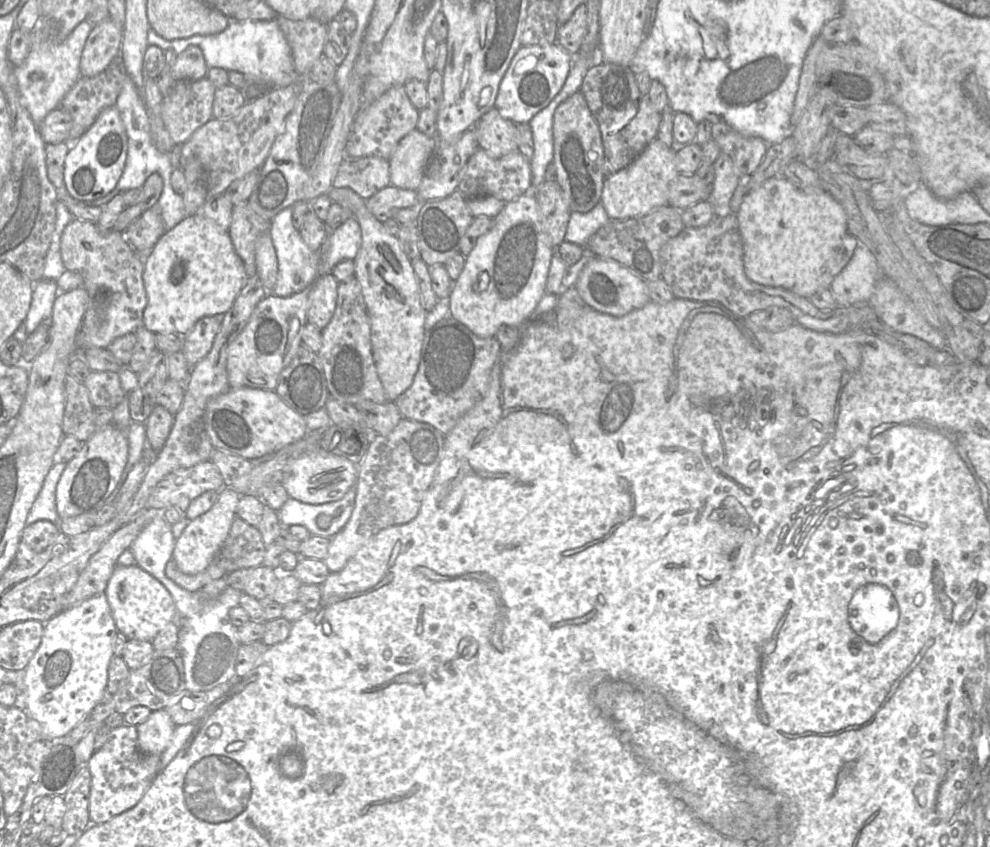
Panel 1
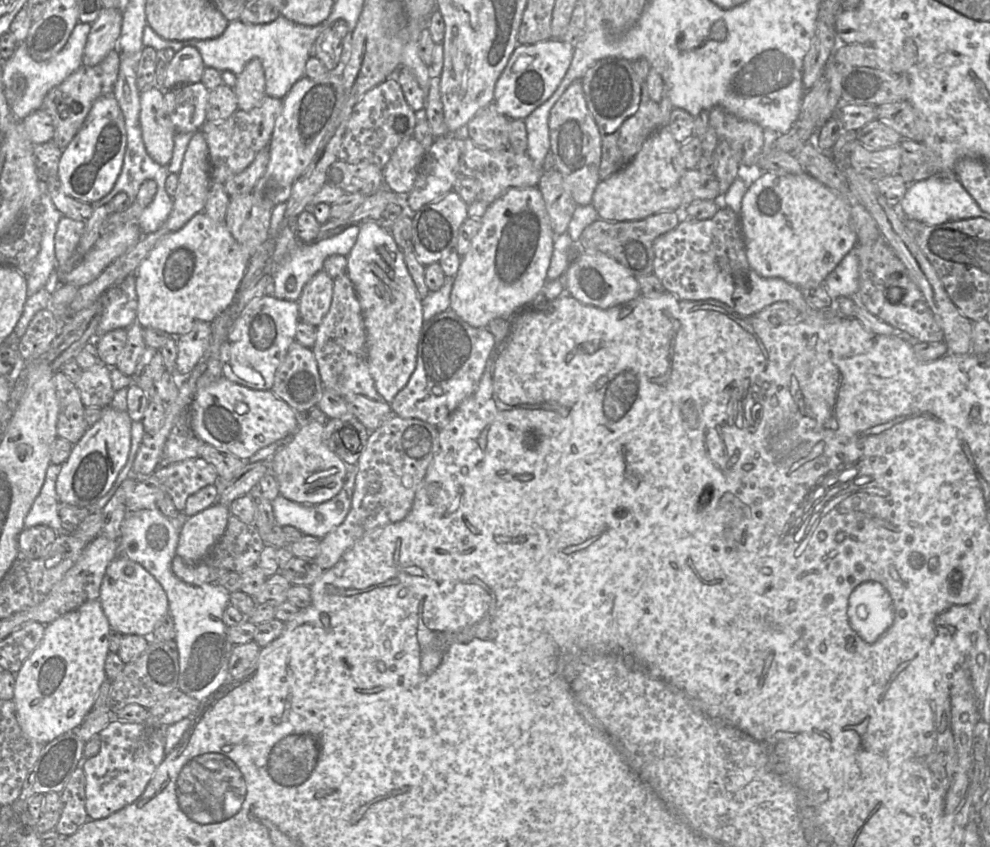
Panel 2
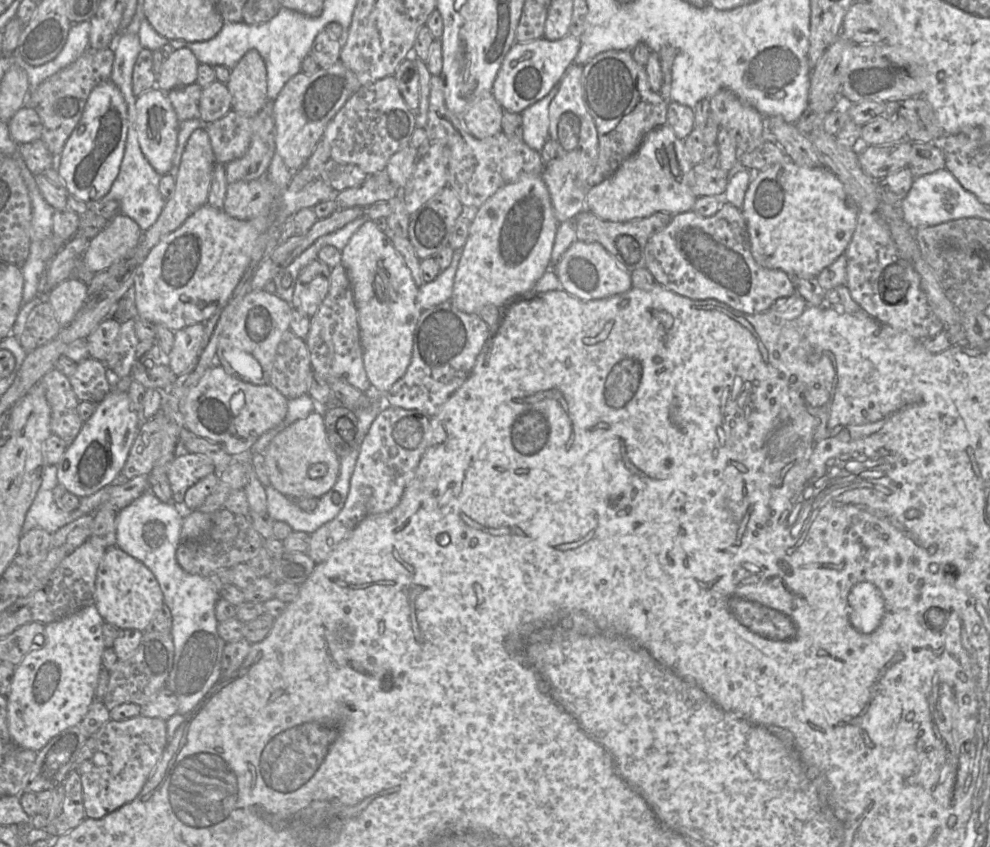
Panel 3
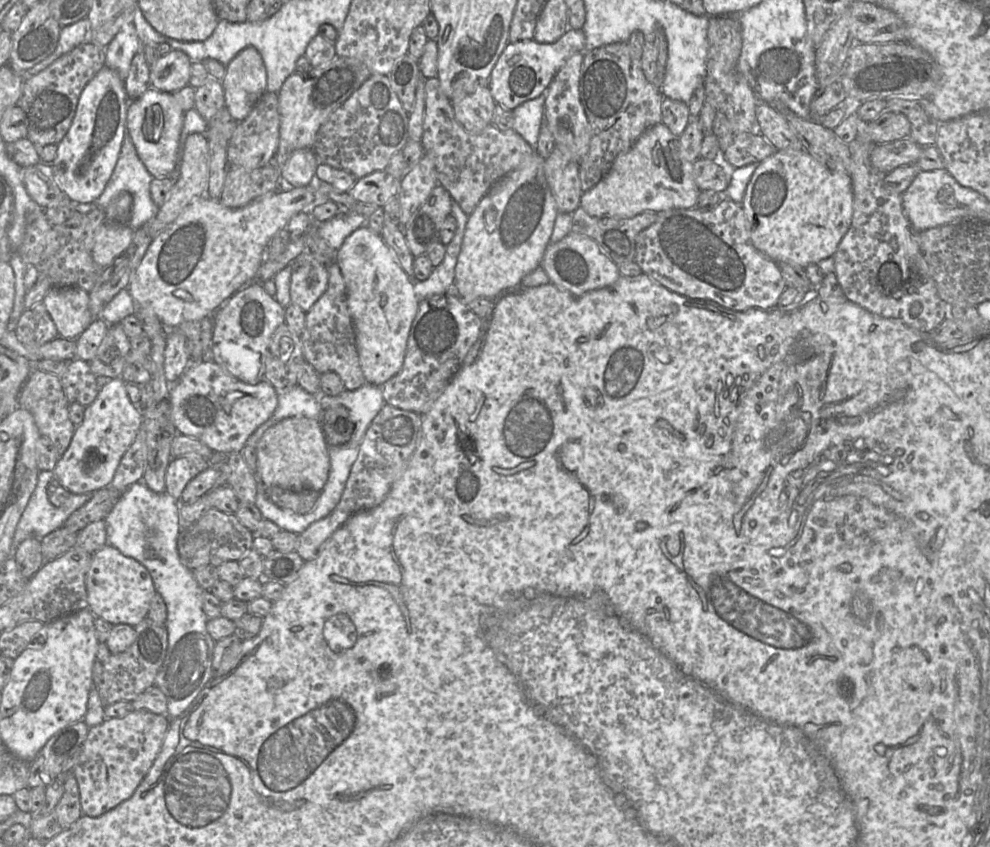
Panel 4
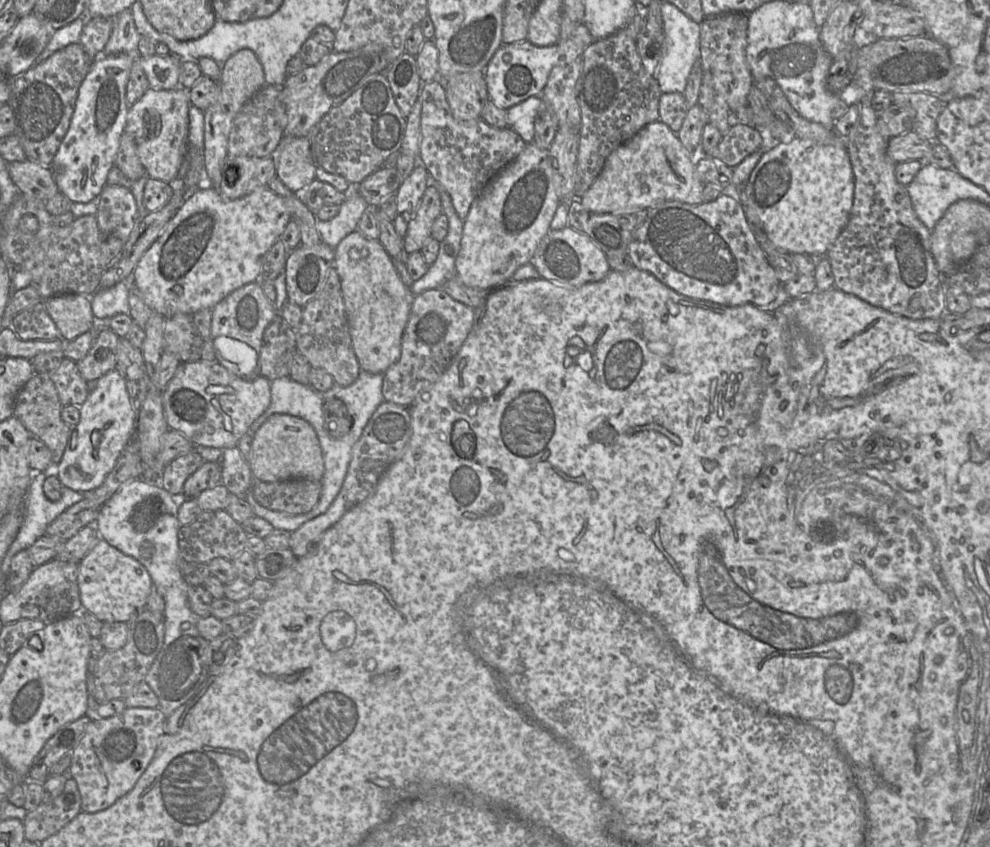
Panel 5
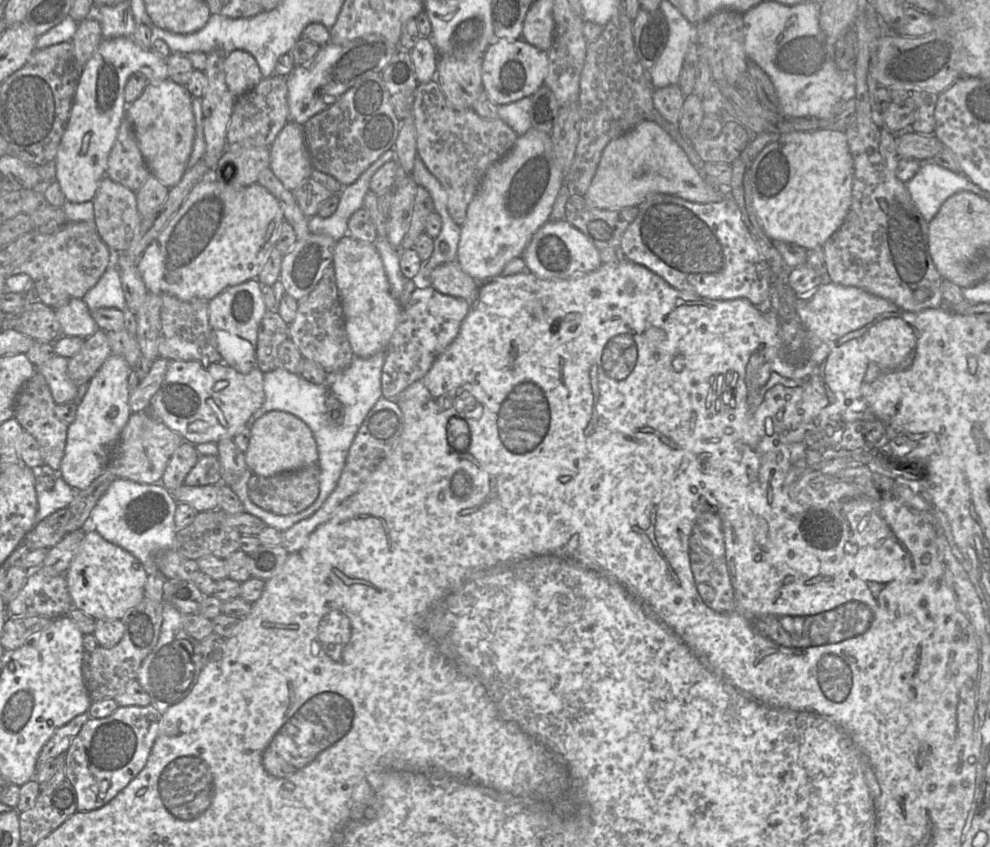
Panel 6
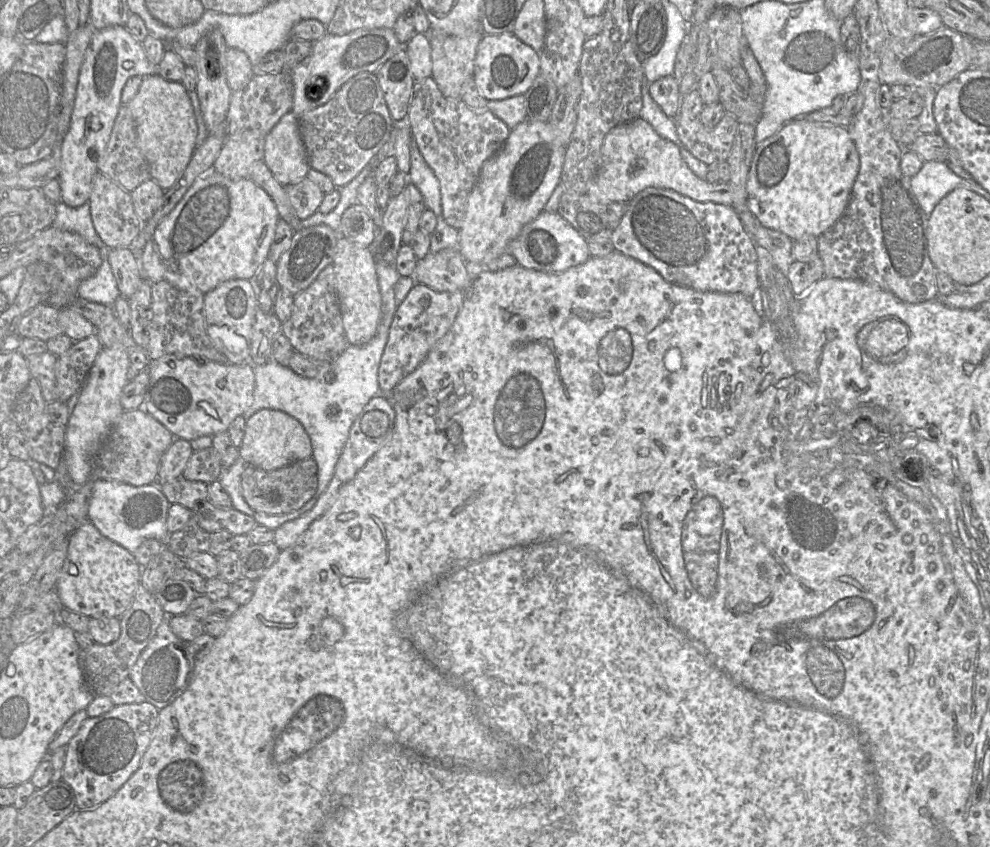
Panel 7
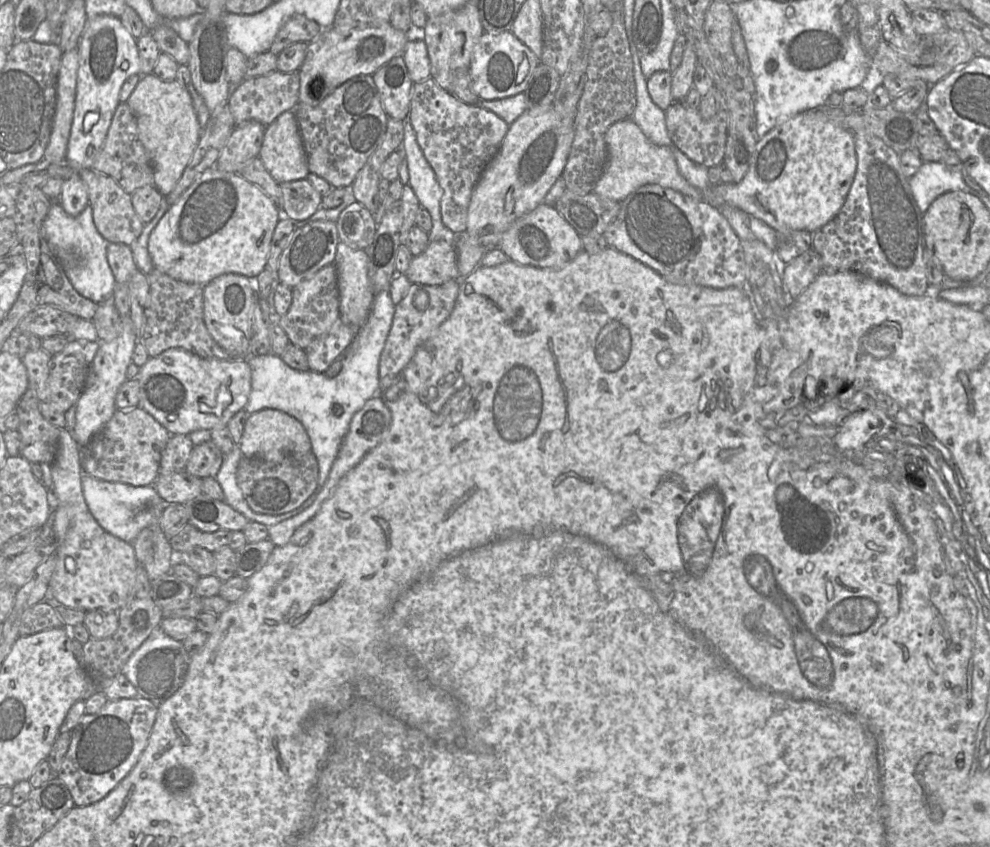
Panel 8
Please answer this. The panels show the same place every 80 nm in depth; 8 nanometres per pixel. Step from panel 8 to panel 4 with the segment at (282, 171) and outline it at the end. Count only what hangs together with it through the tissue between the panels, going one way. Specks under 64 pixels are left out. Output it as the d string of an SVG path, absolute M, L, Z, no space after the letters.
M312 148L293 151L285 164L279 169L281 184L289 188L314 184L318 164Z

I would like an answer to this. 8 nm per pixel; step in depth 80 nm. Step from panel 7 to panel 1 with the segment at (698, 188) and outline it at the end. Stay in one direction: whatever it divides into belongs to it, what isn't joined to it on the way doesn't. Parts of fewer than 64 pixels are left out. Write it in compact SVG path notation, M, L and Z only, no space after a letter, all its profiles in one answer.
M657 137L627 167L605 179L601 203L612 220L644 216L668 205L670 186L679 174L675 148L668 147Z

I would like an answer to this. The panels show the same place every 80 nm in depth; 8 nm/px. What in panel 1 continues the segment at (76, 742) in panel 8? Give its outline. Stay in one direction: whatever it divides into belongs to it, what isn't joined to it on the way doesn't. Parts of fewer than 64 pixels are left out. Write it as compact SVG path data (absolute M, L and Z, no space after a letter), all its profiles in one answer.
M136 726L113 727L107 742L87 763L91 773L90 820L101 824L136 806L158 775L159 763L159 755L140 750Z

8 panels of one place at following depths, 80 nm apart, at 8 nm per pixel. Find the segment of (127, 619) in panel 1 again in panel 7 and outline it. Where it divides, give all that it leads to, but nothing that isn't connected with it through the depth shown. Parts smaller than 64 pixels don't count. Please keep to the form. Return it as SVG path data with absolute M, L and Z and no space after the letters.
M91 521L83 523L68 539L67 556L55 589L63 607L91 617L118 617L131 605L141 583L142 567L134 555L103 536Z

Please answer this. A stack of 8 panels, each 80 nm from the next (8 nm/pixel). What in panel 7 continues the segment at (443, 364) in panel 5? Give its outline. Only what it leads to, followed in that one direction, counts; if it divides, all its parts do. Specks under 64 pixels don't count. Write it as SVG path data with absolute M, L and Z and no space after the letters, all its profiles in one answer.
M415 283L395 311L378 369L379 394L389 394L406 376L427 357L436 342L454 323L463 304L463 291L438 292Z

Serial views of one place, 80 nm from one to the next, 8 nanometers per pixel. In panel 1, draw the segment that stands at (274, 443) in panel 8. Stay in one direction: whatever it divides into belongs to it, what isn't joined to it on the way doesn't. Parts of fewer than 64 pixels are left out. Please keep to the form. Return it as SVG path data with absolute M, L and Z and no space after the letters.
M310 450L284 467L282 485L290 498L308 504L323 504L341 499L357 481L358 466L354 463L323 450Z

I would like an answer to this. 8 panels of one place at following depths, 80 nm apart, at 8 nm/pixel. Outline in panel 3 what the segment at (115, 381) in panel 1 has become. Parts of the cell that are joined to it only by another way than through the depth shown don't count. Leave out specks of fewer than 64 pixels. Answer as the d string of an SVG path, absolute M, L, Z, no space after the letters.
M94 358L77 364L76 371L68 379L79 401L98 404L112 390L106 370L105 364Z

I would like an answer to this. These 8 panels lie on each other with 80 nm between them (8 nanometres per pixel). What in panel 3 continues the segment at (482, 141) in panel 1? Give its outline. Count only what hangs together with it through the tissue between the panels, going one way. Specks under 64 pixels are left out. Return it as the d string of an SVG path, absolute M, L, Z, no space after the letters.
M492 92L483 93L461 116L466 130L477 139L485 139L502 132L504 110Z

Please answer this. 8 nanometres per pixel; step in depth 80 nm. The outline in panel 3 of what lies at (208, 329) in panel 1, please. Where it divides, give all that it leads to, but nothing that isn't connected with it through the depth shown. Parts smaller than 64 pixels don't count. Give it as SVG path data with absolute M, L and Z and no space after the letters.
M197 323L174 332L174 344L167 364L178 377L193 363L201 346L204 323Z

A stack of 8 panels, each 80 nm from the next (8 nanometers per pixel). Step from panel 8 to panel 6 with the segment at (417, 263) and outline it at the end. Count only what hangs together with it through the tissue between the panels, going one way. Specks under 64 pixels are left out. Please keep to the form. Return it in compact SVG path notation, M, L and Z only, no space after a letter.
M457 261L441 264L431 271L429 285L442 294L473 301L478 290L478 281L469 276Z

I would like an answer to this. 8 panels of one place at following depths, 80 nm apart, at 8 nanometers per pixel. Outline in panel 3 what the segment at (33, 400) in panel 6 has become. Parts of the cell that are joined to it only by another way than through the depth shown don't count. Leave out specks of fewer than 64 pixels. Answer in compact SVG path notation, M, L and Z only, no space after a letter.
M52 369L40 380L51 409L50 430L70 445L79 434L83 421L77 413L79 400L67 376Z

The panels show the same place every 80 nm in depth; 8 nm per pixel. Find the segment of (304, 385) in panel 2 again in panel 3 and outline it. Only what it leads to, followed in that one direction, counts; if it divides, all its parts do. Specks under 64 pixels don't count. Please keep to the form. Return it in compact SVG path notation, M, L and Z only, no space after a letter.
M286 330L276 349L269 374L269 384L285 398L294 399L308 394L311 380L310 354L304 340Z

